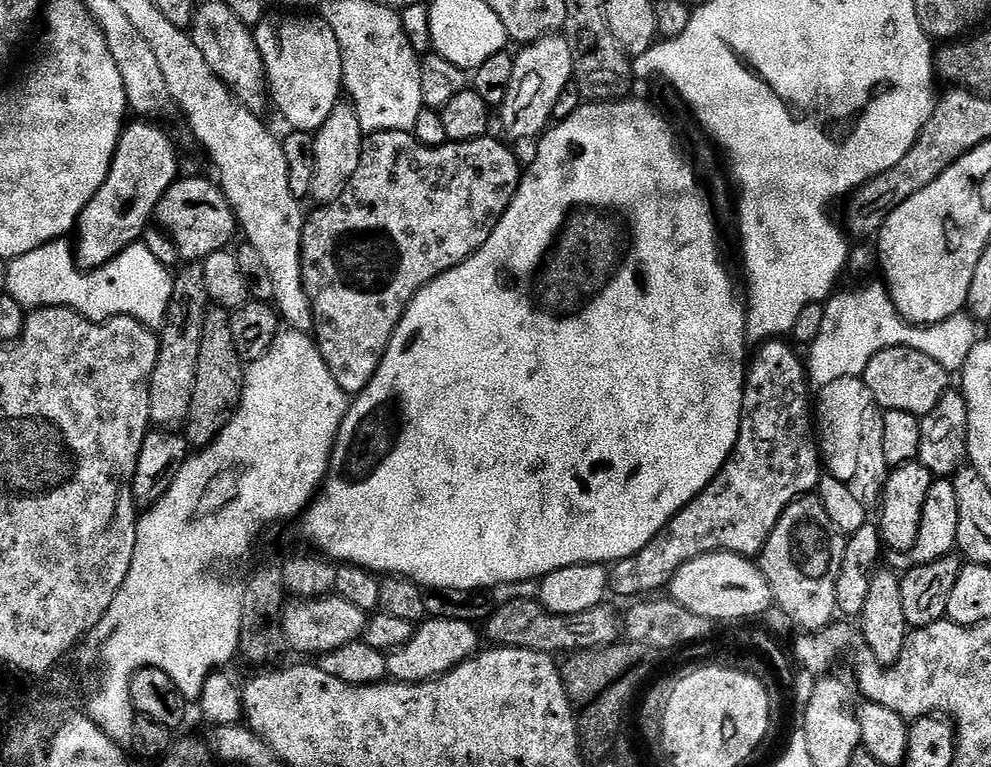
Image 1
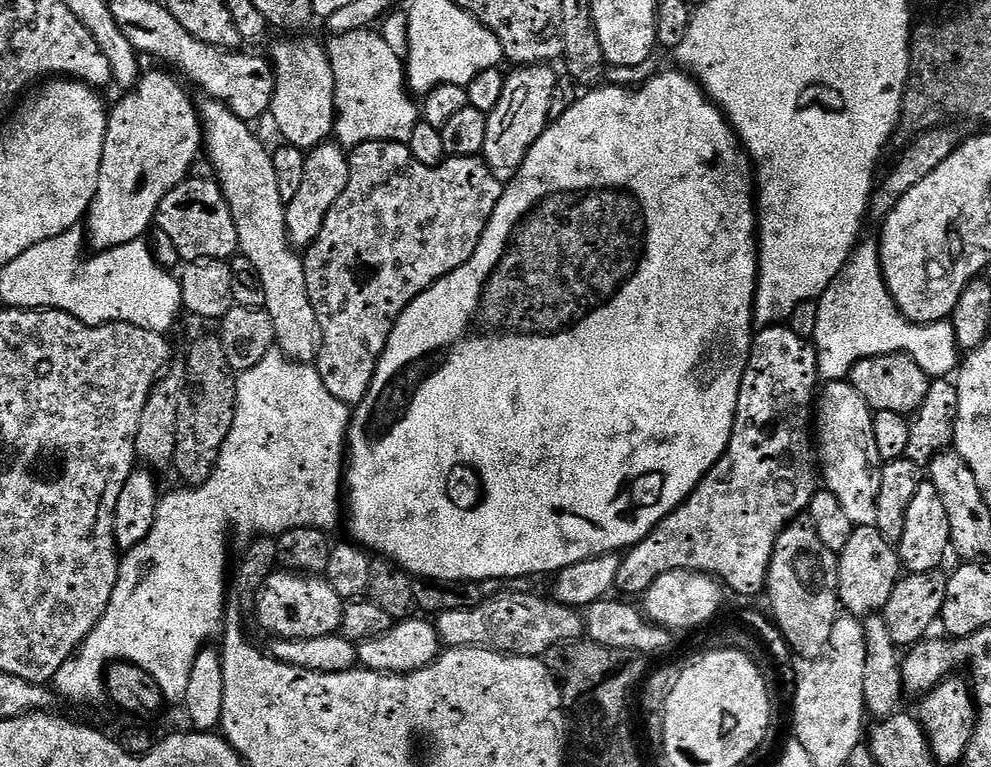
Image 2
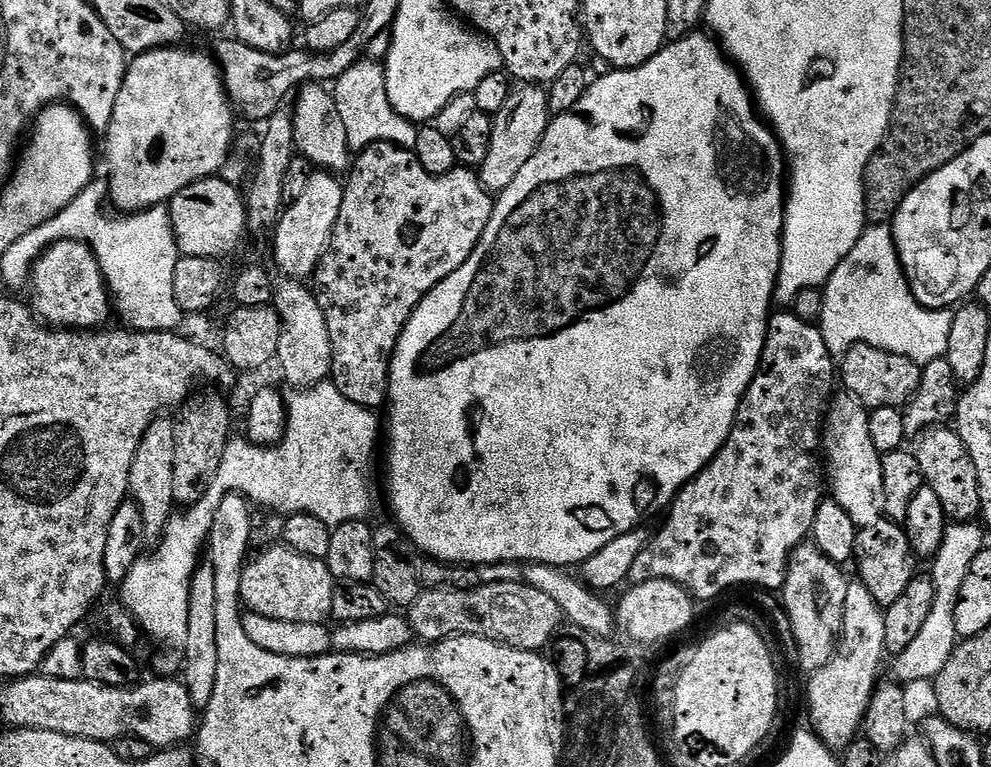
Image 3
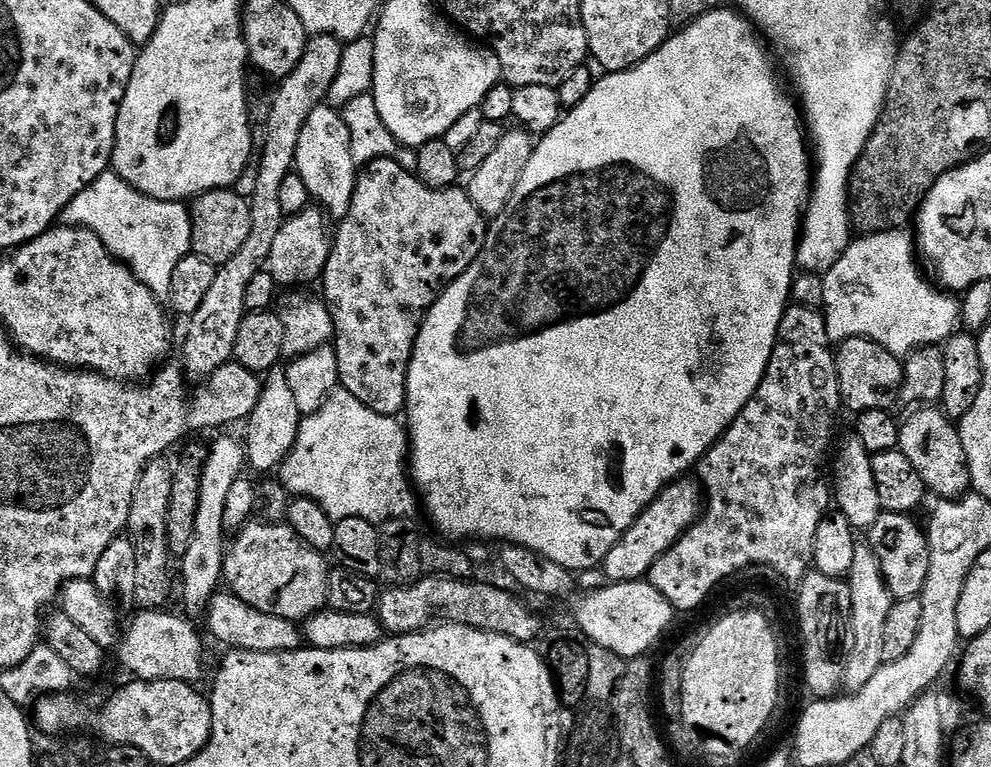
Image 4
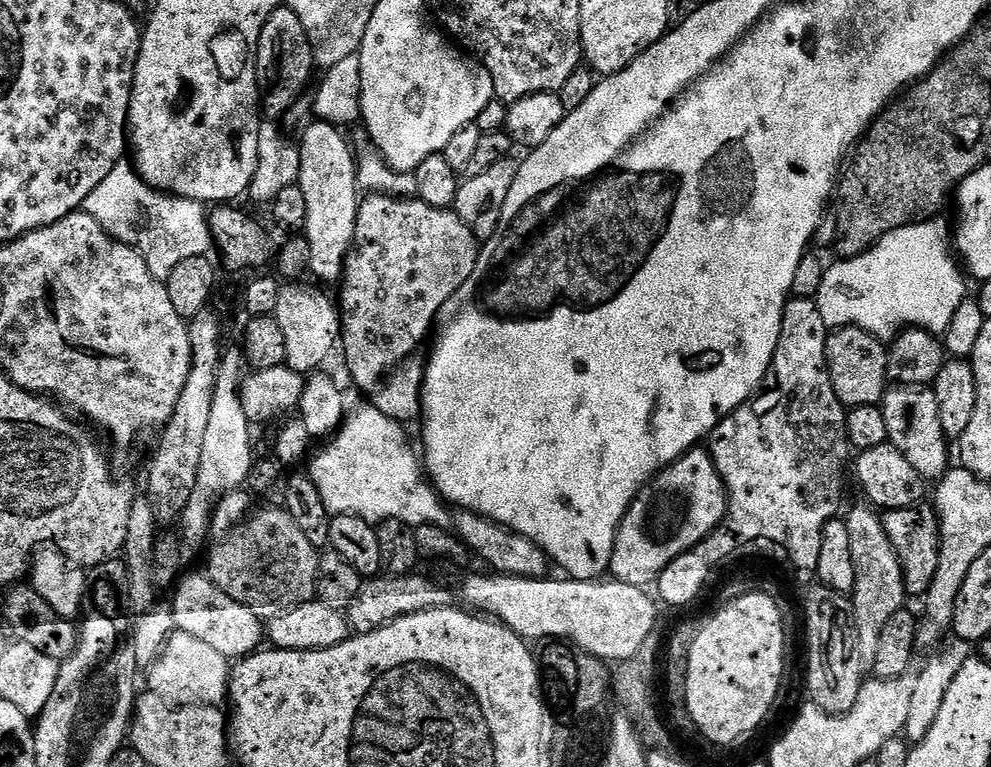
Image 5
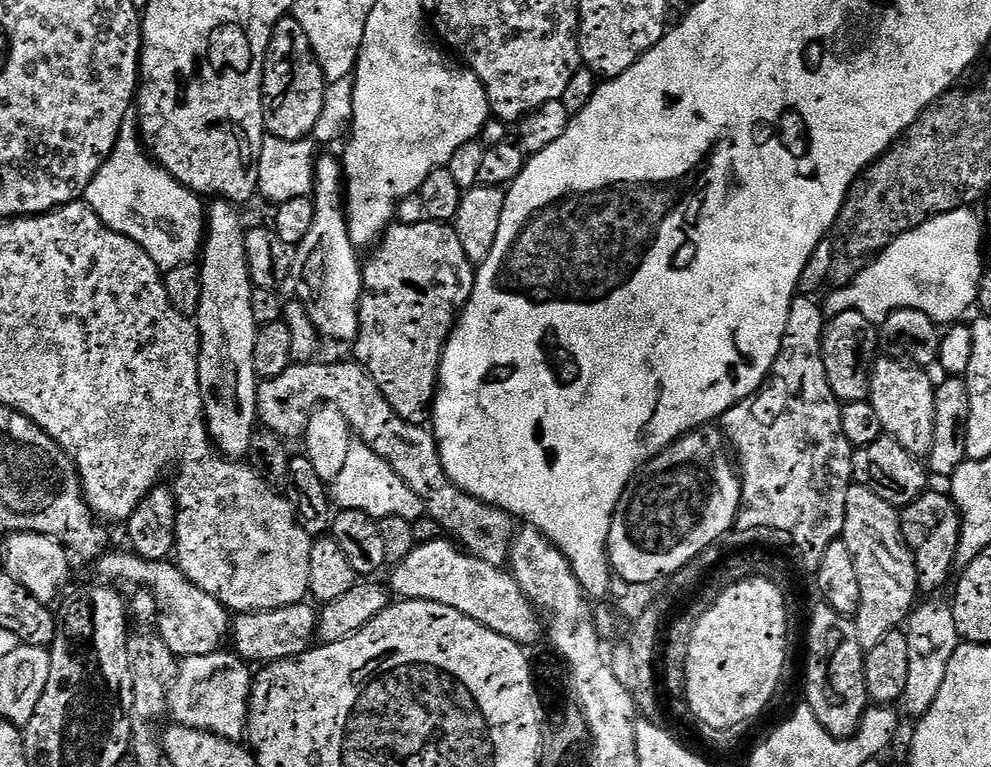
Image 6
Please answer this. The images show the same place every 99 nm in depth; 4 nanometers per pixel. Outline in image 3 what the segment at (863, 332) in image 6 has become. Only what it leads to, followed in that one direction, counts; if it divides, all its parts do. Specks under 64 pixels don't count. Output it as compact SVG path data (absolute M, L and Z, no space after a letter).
M855 344L839 361L838 376L845 384L843 387L857 396L867 409L903 409L918 390L920 369L921 365L902 354L887 352L869 344Z

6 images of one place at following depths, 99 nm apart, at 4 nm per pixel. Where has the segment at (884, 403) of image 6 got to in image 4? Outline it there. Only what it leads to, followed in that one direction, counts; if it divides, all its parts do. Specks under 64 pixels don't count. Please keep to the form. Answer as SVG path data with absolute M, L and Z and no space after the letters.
M920 406L916 413L900 426L899 451L910 458L910 466L918 470L918 478L922 478L925 489L936 498L955 500L972 488L972 479L968 469L966 450L962 446L960 429L943 411L936 406Z

